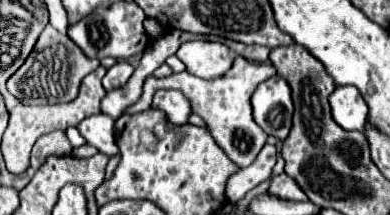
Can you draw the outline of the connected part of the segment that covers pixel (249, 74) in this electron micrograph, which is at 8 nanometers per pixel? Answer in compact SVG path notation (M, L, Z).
M238 56L234 58L234 66L228 70L228 74L224 78L216 78L216 80L202 80L196 78L188 72L182 74L172 74L168 78L155 78L149 76L143 84L143 91L140 100L132 106L128 106L128 110L124 110L124 114L138 114L151 107L152 98L156 90L160 88L176 88L180 90L188 100L192 100L192 110L202 116L208 124L210 134L214 136L214 140L218 142L218 146L226 152L226 156L236 162L236 166L246 168L250 166L258 152L262 150L262 146L268 140L268 134L264 134L264 130L252 120L252 106L250 106L250 96L256 90L256 86L264 80L268 80L270 76L276 74L276 68L270 62L248 62L246 58Z

